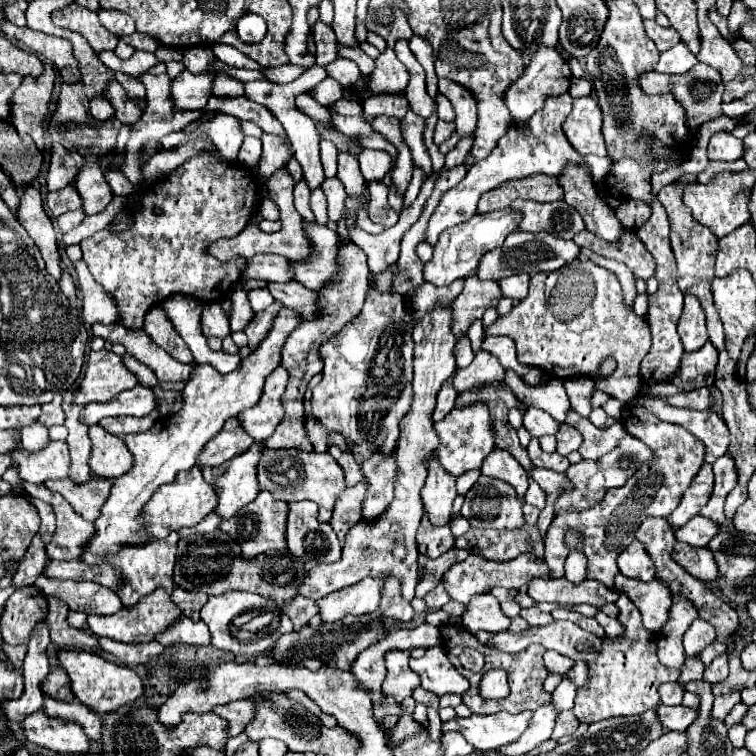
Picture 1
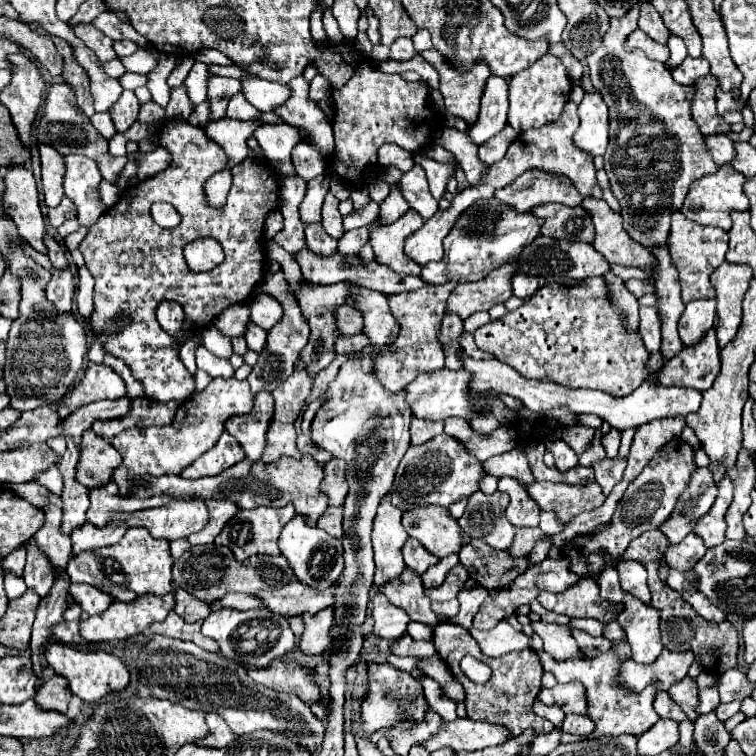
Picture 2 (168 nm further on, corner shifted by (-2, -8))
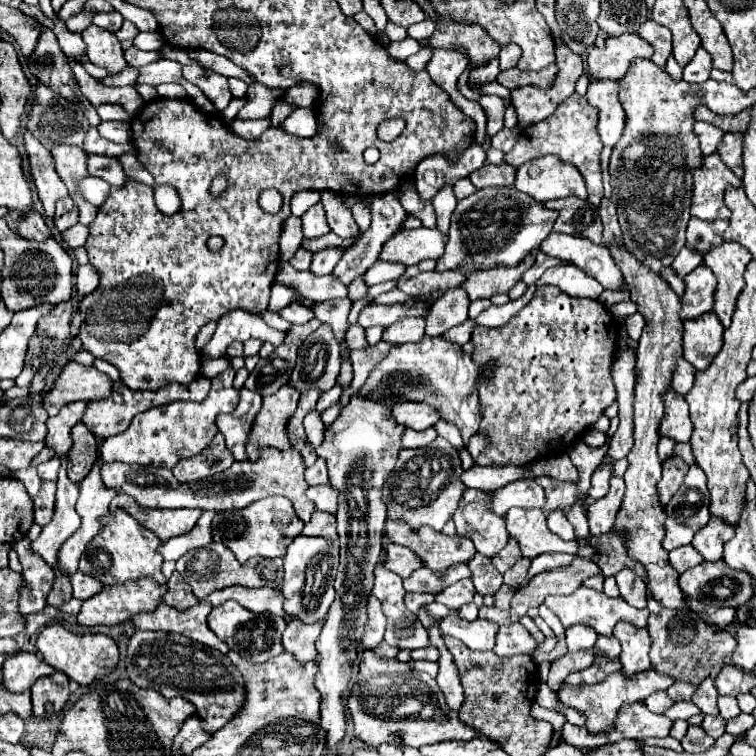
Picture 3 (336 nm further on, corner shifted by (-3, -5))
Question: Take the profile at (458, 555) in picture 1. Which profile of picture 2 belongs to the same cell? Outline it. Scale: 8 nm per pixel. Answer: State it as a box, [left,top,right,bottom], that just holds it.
[426,564,468,602]

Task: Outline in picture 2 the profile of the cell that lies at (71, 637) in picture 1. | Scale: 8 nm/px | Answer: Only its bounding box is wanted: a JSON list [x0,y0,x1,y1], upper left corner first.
[34,504,70,568]

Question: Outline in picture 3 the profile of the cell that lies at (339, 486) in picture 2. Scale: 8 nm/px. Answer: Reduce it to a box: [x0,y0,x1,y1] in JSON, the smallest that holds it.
[307,483,337,513]

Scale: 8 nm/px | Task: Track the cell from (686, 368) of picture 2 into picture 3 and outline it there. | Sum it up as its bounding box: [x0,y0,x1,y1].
[683,315,723,371]

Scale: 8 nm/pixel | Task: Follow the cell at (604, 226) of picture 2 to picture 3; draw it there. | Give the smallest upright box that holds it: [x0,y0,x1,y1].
[607,243,685,609]

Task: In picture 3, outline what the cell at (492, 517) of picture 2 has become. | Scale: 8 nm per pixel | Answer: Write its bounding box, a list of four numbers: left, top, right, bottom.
[453,489,509,557]

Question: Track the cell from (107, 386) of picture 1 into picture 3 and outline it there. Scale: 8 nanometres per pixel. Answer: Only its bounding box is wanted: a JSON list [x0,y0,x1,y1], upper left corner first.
[43,363,113,417]

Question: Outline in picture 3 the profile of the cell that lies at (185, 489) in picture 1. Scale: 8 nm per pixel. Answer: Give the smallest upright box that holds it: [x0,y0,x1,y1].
[101,495,203,541]

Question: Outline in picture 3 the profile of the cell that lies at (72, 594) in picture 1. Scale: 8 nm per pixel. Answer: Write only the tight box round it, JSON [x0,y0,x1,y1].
[71,571,103,601]

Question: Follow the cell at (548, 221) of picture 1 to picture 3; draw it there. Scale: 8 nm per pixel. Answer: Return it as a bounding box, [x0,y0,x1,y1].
[543,197,603,243]

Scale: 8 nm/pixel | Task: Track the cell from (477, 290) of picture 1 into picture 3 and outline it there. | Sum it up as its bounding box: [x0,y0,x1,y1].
[459,253,535,301]

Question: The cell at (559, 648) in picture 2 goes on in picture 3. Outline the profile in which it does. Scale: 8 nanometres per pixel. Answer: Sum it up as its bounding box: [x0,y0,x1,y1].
[547,649,593,691]

